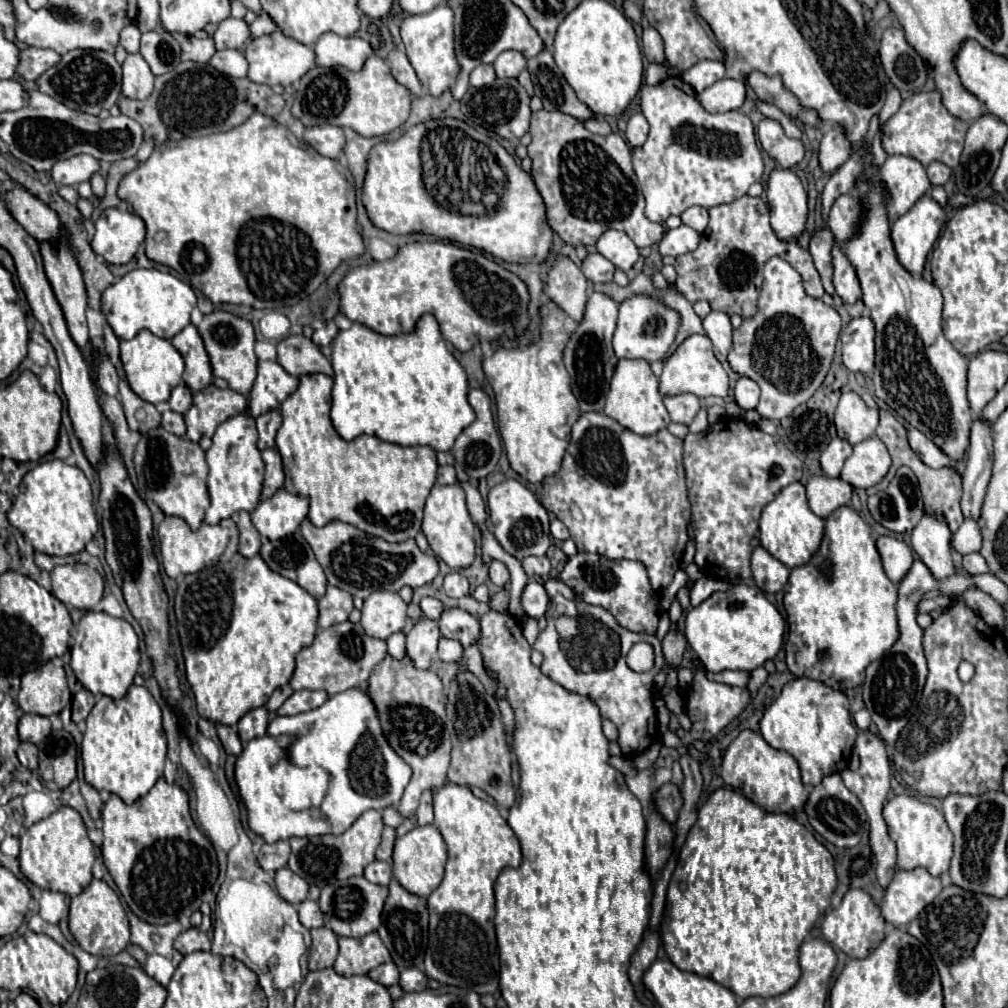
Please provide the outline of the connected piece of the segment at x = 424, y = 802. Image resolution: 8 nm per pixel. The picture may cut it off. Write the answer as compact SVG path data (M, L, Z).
M430 790L422 792L420 806L418 806L418 810L416 810L416 820L418 820L420 826L424 826L424 824L432 824L432 820L434 820L432 806L430 806Z

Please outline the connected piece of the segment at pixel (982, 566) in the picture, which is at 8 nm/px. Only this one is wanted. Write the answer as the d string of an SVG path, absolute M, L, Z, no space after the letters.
M966 554L962 564L964 564L964 570L968 574L984 574L984 572L988 572L988 564L982 558L982 554Z

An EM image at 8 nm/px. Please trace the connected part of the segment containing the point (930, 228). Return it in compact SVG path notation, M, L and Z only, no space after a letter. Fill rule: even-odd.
M924 194L904 216L900 216L892 224L892 242L896 248L896 256L902 262L902 266L906 266L906 270L910 270L912 274L922 274L926 256L932 250L934 242L938 240L938 234L940 234L944 222L946 222L944 208L930 194Z

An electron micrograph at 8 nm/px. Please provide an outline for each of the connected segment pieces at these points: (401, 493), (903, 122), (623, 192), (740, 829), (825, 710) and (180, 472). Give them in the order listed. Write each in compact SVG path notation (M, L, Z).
M304 374L300 376L300 384L298 388L280 404L280 412L282 412L282 426L276 434L276 448L280 450L282 454L282 462L284 462L284 472L286 472L286 484L284 488L290 490L290 492L296 492L296 494L302 494L302 496L308 496L310 498L310 512L308 512L308 518L312 520L314 526L324 526L326 522L330 520L340 520L340 522L348 522L352 526L358 526L360 530L368 532L370 536L378 536L378 538L384 538L388 542L402 542L402 540L408 540L408 538L414 538L418 532L420 532L420 524L422 524L422 510L424 510L424 500L430 492L430 488L436 484L436 470L438 470L438 462L436 462L436 452L430 448L430 446L412 446L412 448L406 448L406 446L398 446L398 444L390 444L390 442L384 442L376 436L358 436L354 440L344 440L332 426L332 420L330 420L330 390L332 390L332 384L334 380L326 374Z
M918 92L902 102L900 110L884 124L882 130L882 146L888 154L906 154L916 158L924 166L928 166L934 160L940 160L954 170L960 162L968 122L952 116L946 110L940 92Z
M534 112L530 126L532 142L528 144L528 156L532 158L532 178L546 206L546 220L550 228L572 246L594 246L596 240L608 228L626 232L638 248L646 248L658 244L662 240L664 228L658 222L650 222L644 214L644 196L638 186L638 178L632 170L630 162L630 146L620 134L598 136L584 128L584 124L576 118L570 118L562 112Z
M718 788L706 800L706 804L698 810L698 820L690 828L690 834L686 836L686 842L684 842L680 856L678 856L678 866L676 866L672 880L670 880L670 886L668 886L664 918L662 918L662 924L660 924L660 936L662 936L662 942L664 942L666 954L674 962L674 966L678 966L680 970L712 978L714 982L730 988L740 998L750 998L750 996L770 998L770 996L778 996L782 992L788 992L800 978L798 948L804 942L804 938L810 934L810 930L814 928L818 916L824 914L824 910L830 906L830 896L832 896L836 884L838 884L838 880L836 880L836 872L834 872L834 858L814 838L814 834L810 830L806 830L802 824L798 824L788 814L764 810L762 806L754 804L752 800L748 800L744 794L740 794L736 790Z
M794 678L782 688L778 700L766 708L760 732L772 748L788 752L798 762L804 786L818 786L820 776L846 770L856 742L848 696L812 678Z
M162 426L152 428L146 434L142 434L140 442L136 444L134 470L140 494L156 502L164 514L184 518L192 530L196 530L202 524L204 514L210 506L210 496L206 484L208 466L204 460L204 450L198 442L174 436L162 430Z

